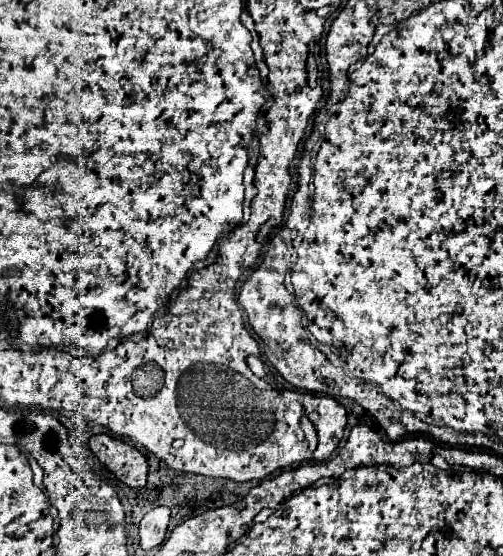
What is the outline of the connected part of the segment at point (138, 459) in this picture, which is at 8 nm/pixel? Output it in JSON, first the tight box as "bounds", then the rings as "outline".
{"bounds":[90,435,148,487],"outline":[[[92,435],[90,437],[92,453],[128,487],[144,487],[148,475],[146,457],[130,447],[128,443],[114,439],[112,435]]]}

